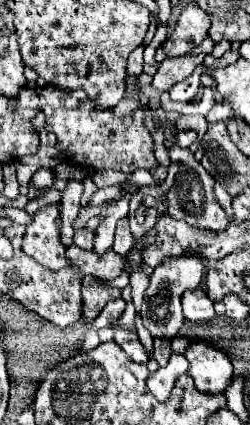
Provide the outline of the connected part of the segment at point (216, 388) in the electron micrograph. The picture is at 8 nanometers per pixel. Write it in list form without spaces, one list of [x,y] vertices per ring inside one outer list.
[[[190,342],[184,356],[190,362],[188,374],[200,392],[218,394],[226,390],[232,380],[232,362],[222,350],[204,342]]]

